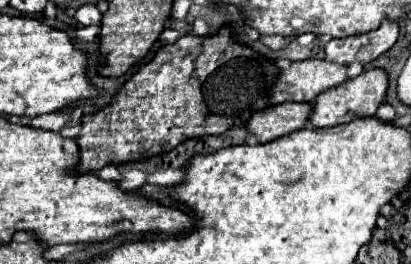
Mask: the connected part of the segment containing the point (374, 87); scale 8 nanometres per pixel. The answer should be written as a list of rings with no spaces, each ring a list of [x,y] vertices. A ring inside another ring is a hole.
[[[381,68],[365,70],[357,78],[351,78],[349,82],[337,86],[325,94],[319,94],[319,98],[315,98],[315,102],[313,102],[311,124],[317,128],[331,128],[331,126],[349,124],[355,118],[373,116],[377,112],[379,104],[383,104],[387,98],[387,86],[389,86],[389,76],[385,70],[381,70]]]

